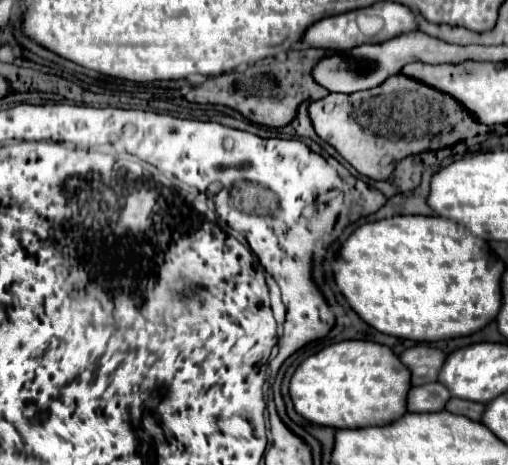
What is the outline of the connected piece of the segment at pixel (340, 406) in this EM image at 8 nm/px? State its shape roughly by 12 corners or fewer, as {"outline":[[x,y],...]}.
{"outline":[[375,341],[297,365],[295,411],[335,429],[407,411],[409,371]]}

